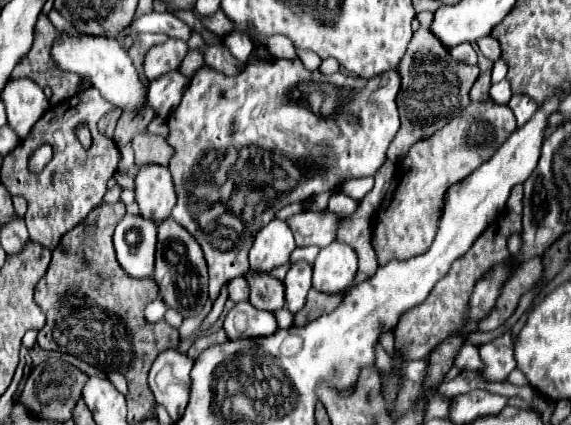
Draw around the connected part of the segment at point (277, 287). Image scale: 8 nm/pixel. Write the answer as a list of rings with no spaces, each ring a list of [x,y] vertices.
[[[246,273],[250,283],[250,303],[262,311],[278,311],[284,307],[284,283],[268,273]]]

